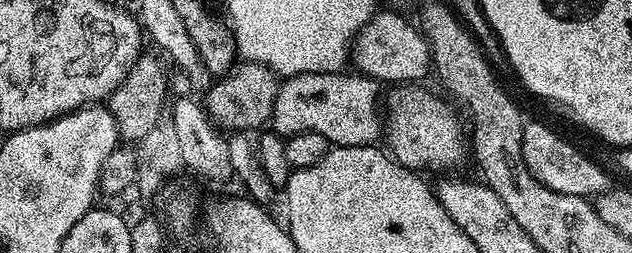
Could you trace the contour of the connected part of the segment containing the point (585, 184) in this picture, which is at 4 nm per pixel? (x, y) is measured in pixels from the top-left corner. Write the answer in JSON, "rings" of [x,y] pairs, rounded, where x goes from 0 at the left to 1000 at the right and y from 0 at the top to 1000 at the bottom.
{"rings":[[[831,478],[826,522],[826,632],[851,715],[877,759],[948,775],[964,747],[962,688],[937,625],[929,625],[911,577],[884,545],[867,498],[854,482]]]}

